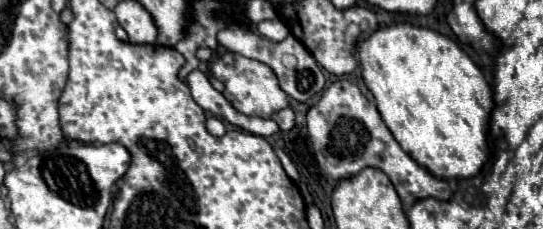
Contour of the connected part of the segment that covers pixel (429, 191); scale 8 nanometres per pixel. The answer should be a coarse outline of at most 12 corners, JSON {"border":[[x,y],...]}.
{"border":[[349,80],[307,112],[321,174],[377,168],[403,210],[453,190],[401,150]]}

